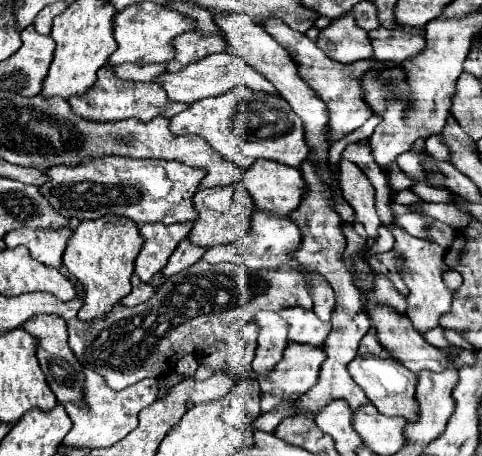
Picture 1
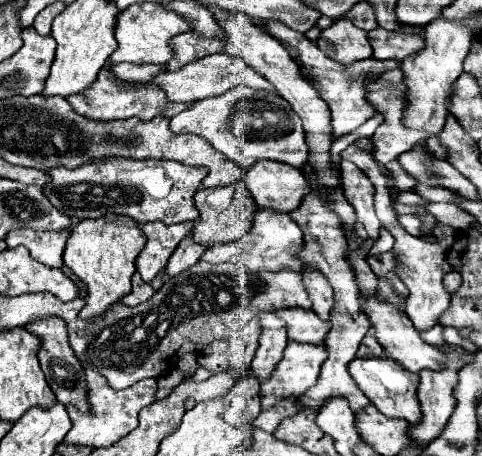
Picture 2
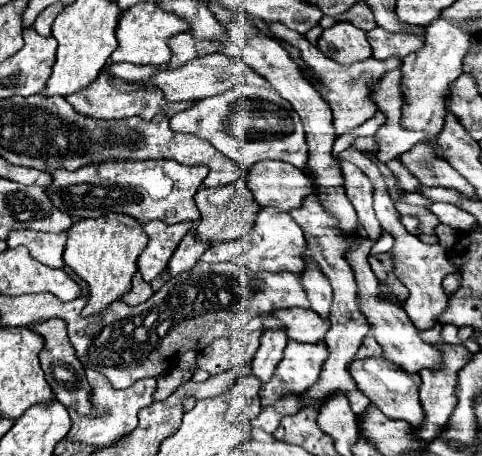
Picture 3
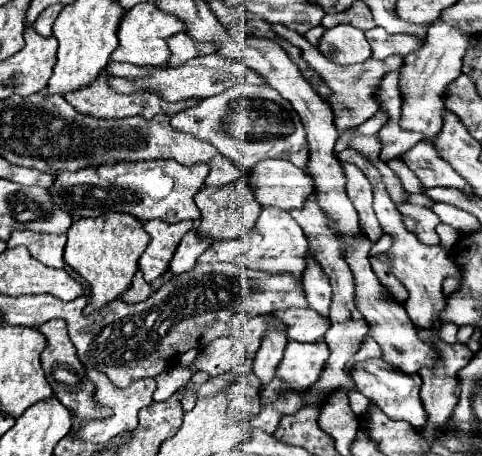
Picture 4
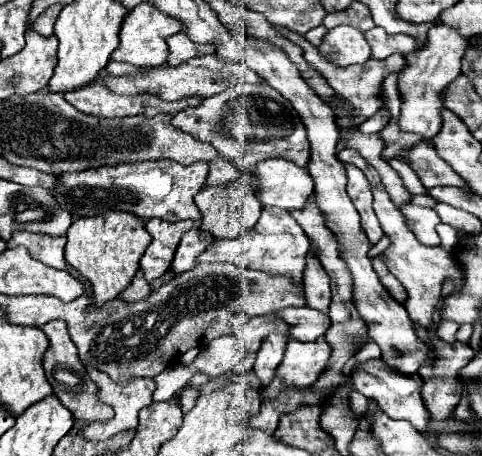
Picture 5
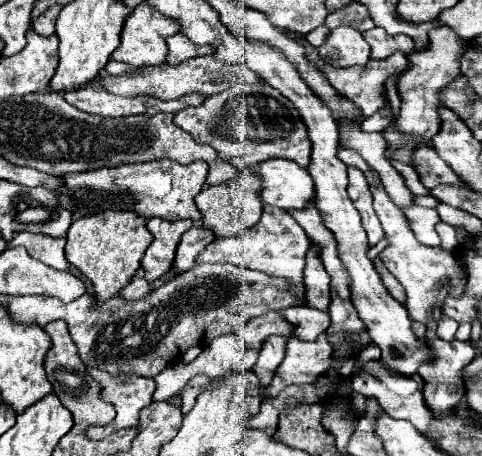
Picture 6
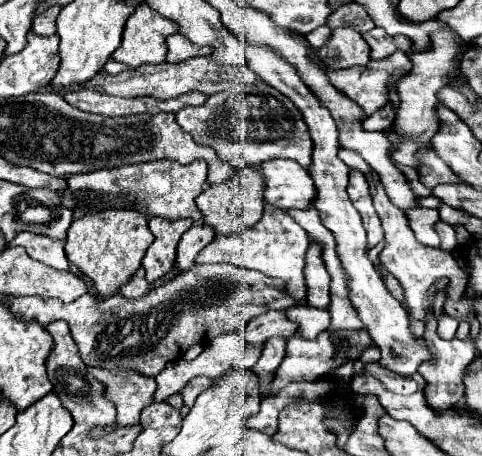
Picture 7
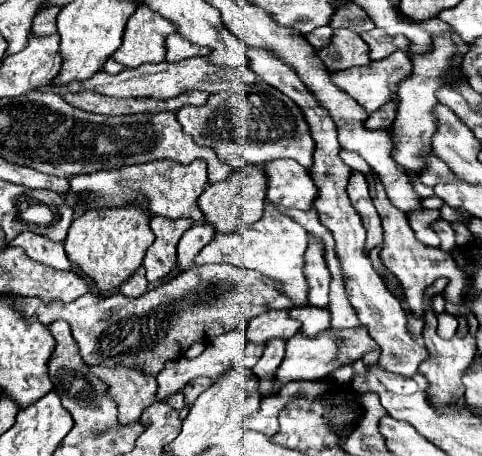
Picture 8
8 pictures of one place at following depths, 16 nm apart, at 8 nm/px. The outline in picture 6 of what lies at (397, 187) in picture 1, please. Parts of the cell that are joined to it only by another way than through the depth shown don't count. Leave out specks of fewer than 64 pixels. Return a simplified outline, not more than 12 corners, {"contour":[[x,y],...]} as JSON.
{"contour":[[396,160],[393,167],[414,195],[430,194],[412,167]]}

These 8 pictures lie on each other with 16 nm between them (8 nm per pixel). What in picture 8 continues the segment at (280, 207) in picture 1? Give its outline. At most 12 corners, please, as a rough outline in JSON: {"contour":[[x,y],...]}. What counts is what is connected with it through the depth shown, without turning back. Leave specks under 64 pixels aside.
{"contour":[[296,160],[262,164],[266,202],[308,210],[310,172]]}

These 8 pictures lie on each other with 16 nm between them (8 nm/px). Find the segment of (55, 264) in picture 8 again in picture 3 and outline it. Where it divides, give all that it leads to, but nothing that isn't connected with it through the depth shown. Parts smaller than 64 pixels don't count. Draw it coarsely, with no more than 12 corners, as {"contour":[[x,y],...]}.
{"contour":[[12,230],[8,248],[62,268],[68,232]]}

